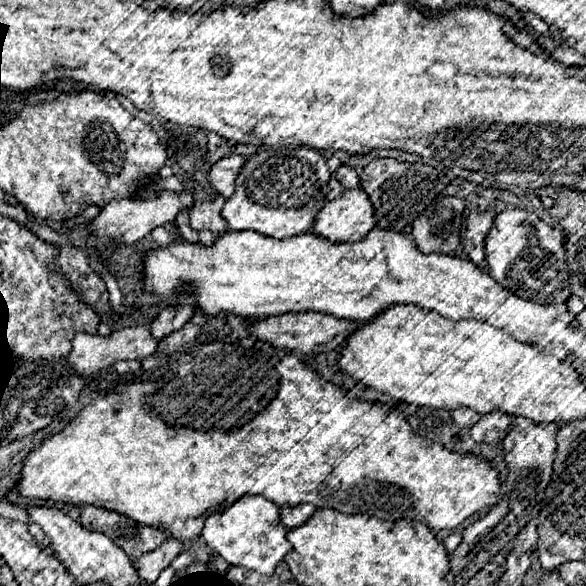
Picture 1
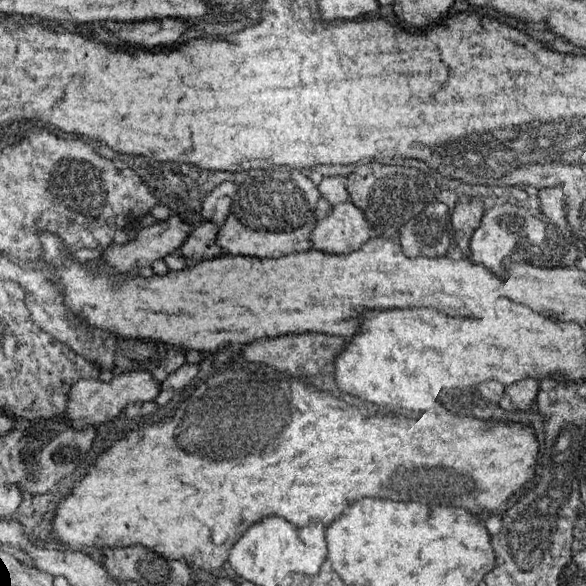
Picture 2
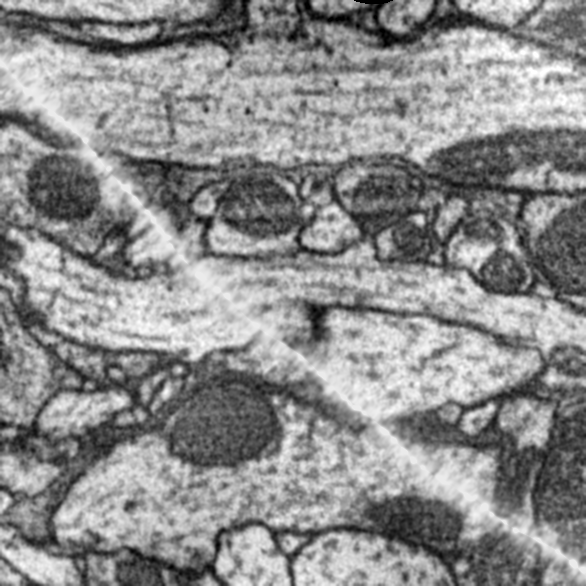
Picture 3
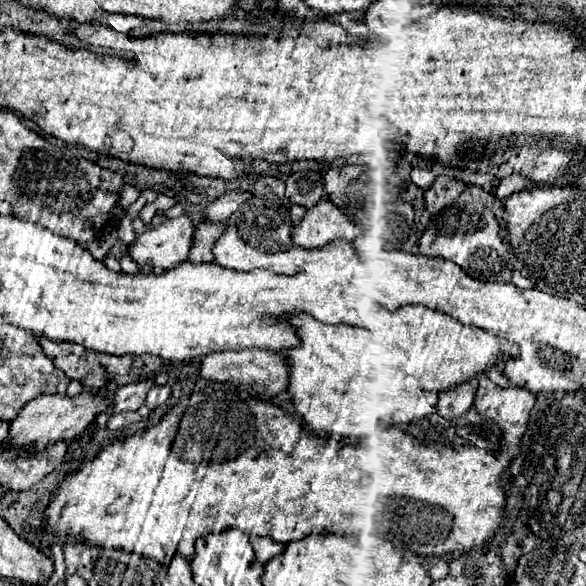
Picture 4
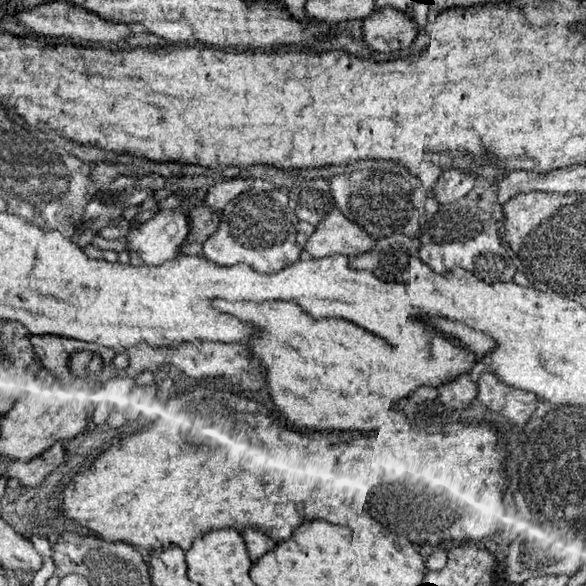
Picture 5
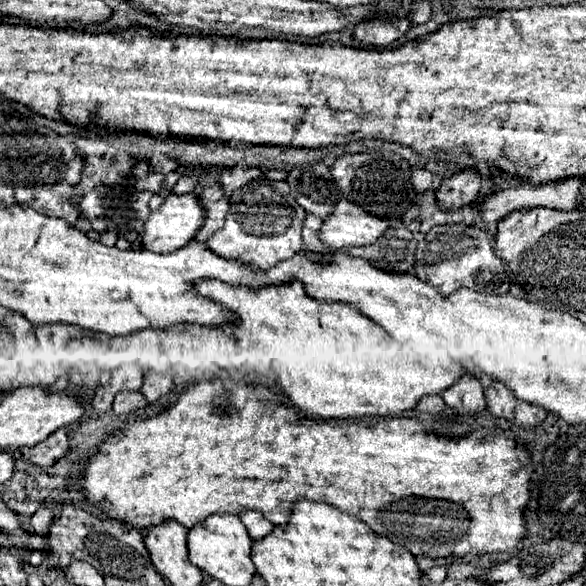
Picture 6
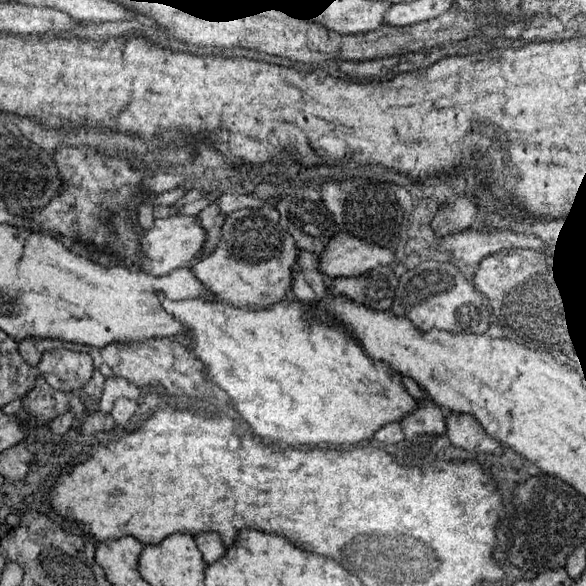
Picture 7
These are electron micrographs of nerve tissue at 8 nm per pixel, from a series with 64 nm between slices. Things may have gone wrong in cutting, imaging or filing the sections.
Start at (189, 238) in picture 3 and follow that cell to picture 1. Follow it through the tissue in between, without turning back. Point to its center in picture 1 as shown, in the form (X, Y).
(205, 216)

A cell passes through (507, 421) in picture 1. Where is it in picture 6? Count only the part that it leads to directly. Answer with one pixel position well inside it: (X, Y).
(469, 396)

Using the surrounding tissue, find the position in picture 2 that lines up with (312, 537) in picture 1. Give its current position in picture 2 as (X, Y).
(356, 532)

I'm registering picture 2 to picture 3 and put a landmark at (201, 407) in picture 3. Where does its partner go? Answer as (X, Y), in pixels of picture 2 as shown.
(214, 398)

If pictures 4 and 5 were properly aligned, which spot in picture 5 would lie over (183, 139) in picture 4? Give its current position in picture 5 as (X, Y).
(167, 133)

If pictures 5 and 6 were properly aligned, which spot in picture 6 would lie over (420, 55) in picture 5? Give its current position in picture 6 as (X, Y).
(421, 43)

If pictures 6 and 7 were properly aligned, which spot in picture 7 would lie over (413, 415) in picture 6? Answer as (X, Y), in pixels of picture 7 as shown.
(374, 448)

